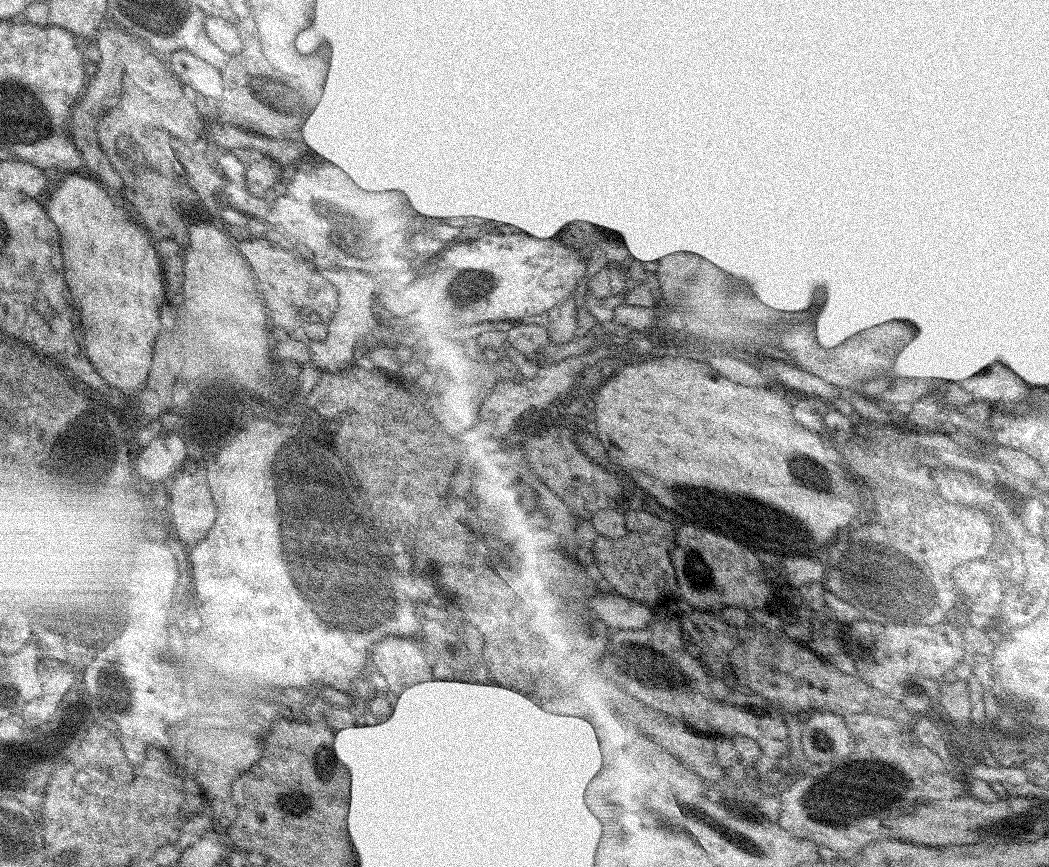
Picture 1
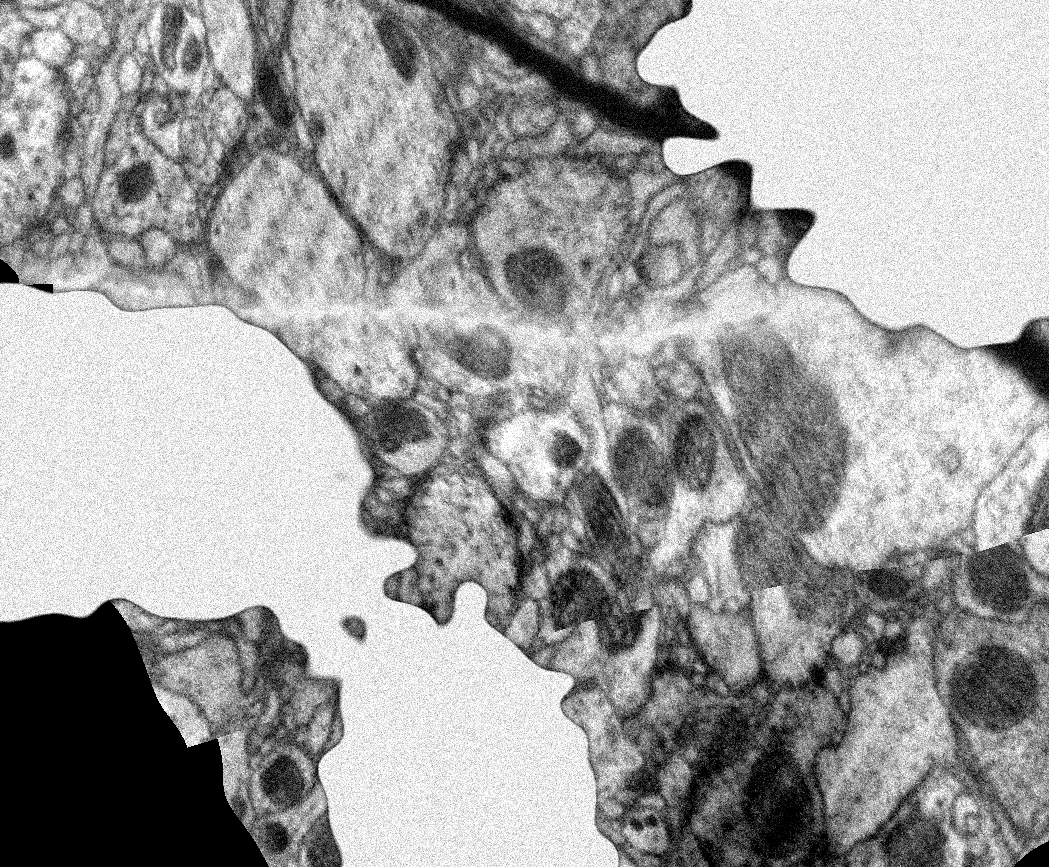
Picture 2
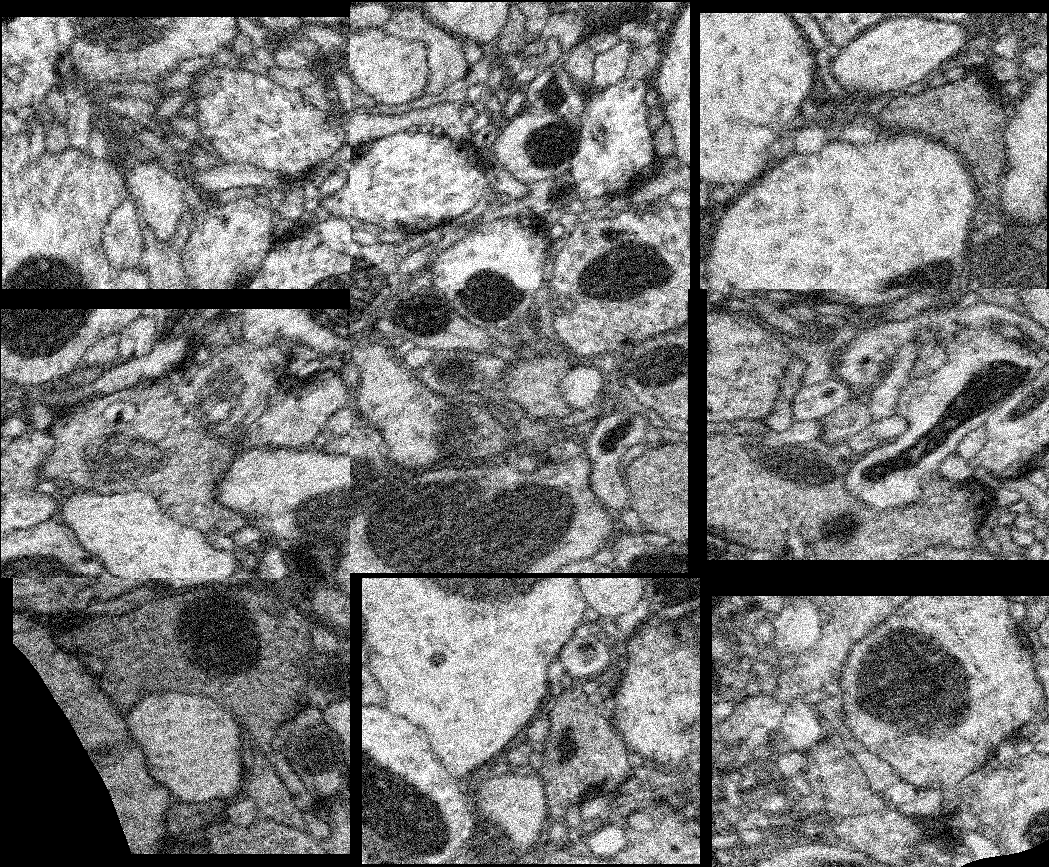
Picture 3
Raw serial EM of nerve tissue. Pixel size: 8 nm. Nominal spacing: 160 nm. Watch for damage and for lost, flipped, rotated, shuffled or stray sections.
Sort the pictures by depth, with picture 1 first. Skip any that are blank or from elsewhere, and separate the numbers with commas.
1, 3, 2

